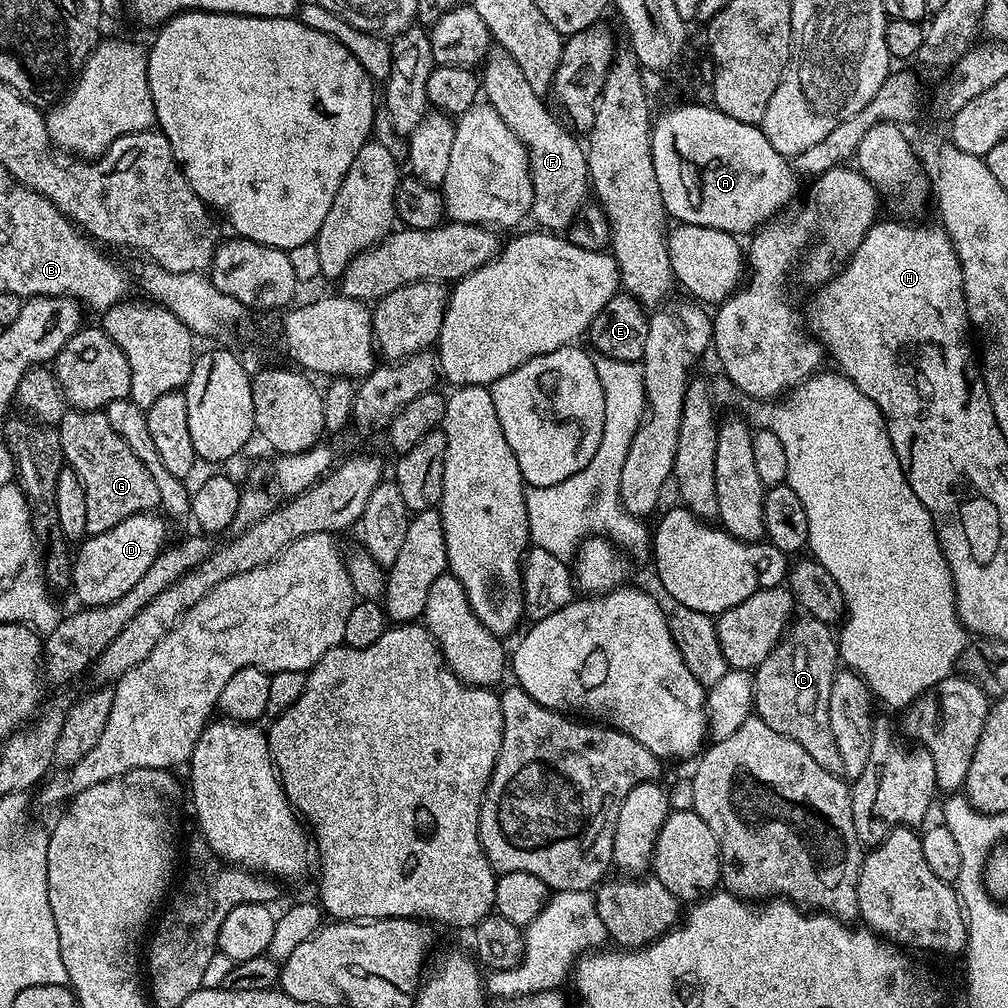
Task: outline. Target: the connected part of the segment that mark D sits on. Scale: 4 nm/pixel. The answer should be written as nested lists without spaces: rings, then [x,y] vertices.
[[[155,511],[139,512],[118,522],[118,526],[110,526],[110,530],[106,530],[102,534],[88,536],[79,545],[81,548],[77,552],[75,549],[72,561],[71,591],[76,592],[77,598],[81,600],[79,603],[93,608],[102,606],[106,602],[114,602],[114,598],[122,598],[122,594],[126,594],[126,590],[130,590],[130,586],[135,586],[138,578],[142,578],[142,574],[146,574],[146,570],[152,565],[154,558],[158,558],[158,554],[164,551],[166,547],[164,539],[168,536],[168,527],[170,527],[169,521],[163,515],[157,514]]]

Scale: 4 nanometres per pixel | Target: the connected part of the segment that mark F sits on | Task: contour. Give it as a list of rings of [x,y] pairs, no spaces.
[[[489,51],[483,61],[483,68],[483,99],[491,104],[494,110],[498,110],[498,118],[502,118],[506,126],[510,126],[512,133],[528,150],[528,169],[532,179],[531,219],[536,219],[541,229],[553,234],[571,229],[585,207],[584,195],[587,197],[590,192],[585,145],[576,144],[575,138],[548,113],[543,104],[545,101],[538,94],[534,94],[530,82],[522,78],[518,62],[514,62],[508,52]]]

